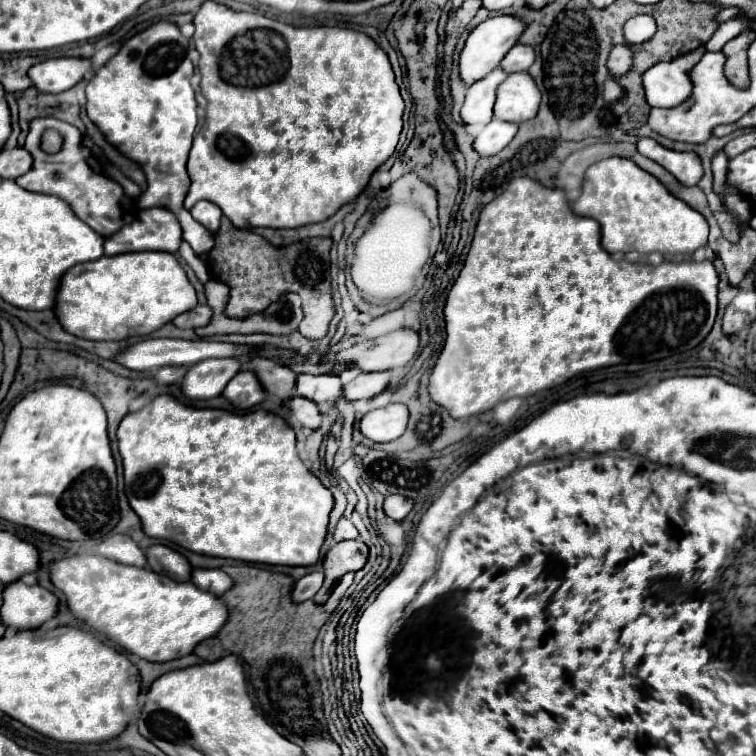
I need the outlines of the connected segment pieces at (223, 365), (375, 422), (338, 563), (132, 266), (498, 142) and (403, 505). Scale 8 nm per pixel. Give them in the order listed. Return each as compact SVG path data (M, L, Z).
M218 359L218 361L200 361L192 365L184 375L180 387L186 399L212 399L222 393L226 383L240 371L240 361Z
M402 403L386 405L382 409L374 409L360 421L360 431L364 437L376 443L388 443L398 439L408 423L408 409Z
M352 539L352 541L340 541L336 543L324 557L324 585L316 593L314 601L324 603L328 599L328 593L332 587L340 581L342 575L348 571L358 571L364 567L368 559L368 547L362 539Z
M142 251L100 257L68 269L60 281L54 311L62 327L80 339L124 341L158 331L194 305L198 305L196 291L178 259L164 251Z
M492 119L476 137L474 141L474 149L486 157L486 155L494 155L498 153L502 147L506 147L514 135L518 131L516 123L510 121L500 121L500 119Z
M390 495L384 501L384 513L392 517L394 521L402 521L414 507L414 501L402 497L402 495Z

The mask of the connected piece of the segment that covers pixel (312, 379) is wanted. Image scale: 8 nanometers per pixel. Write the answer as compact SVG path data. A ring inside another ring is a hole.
M296 375L294 393L306 397L314 403L326 401L330 397L338 397L342 393L342 379L334 375Z

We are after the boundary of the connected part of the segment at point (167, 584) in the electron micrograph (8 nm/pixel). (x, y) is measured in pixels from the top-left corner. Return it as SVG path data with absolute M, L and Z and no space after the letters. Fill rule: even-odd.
M96 555L60 559L52 563L50 577L66 595L68 609L78 619L122 649L148 661L162 663L194 653L196 645L214 637L228 619L224 601L190 581L176 583L152 569L130 567Z

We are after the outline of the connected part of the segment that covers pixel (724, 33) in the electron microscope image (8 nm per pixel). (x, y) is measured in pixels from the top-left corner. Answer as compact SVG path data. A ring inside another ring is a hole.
M730 19L730 21L722 23L722 25L716 29L716 33L712 35L712 39L706 43L706 51L721 51L729 40L736 37L740 31L744 31L746 27L754 27L754 23L740 21L740 19Z

